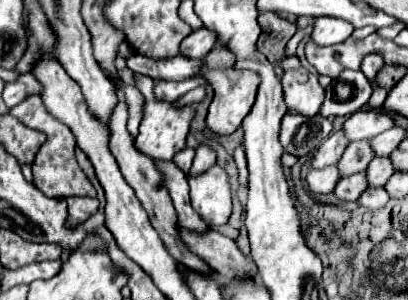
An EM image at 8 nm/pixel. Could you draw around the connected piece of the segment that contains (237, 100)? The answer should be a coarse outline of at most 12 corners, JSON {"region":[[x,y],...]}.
{"region":[[211,70],[207,128],[233,134],[249,114],[259,76]]}

